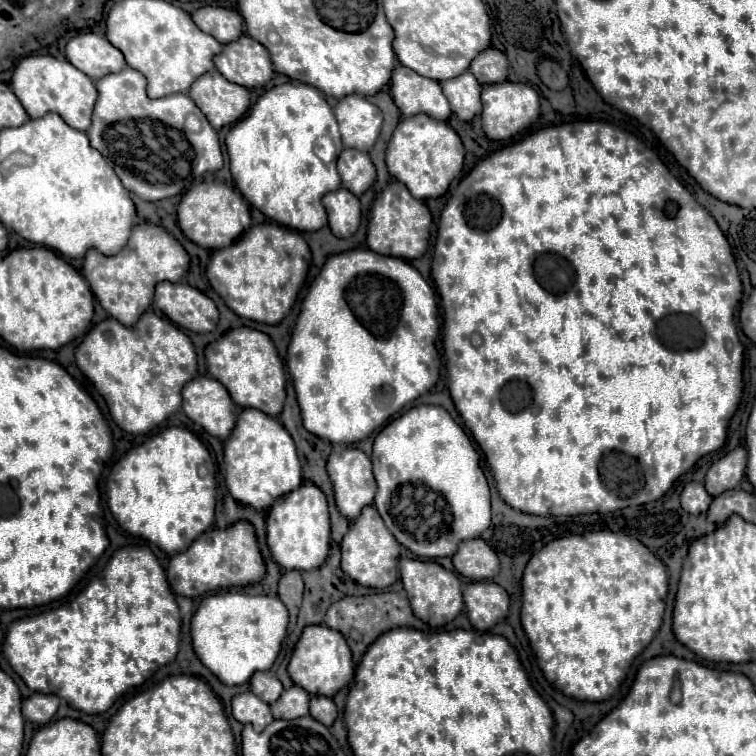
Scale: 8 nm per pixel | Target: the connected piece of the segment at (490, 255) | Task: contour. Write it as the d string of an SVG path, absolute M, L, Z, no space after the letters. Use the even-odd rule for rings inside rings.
M584 120L558 125L550 125L539 129L524 138L508 146L494 151L484 158L474 170L458 184L456 192L452 194L450 202L444 206L438 222L438 238L434 246L434 260L432 260L432 278L438 288L438 294L442 298L442 312L444 312L444 356L446 356L446 370L448 370L448 389L458 414L462 416L466 428L470 430L472 438L480 446L480 450L486 456L486 462L492 470L492 476L496 480L496 490L500 498L510 504L514 510L536 514L536 516L580 516L580 514L606 514L614 510L622 510L628 506L642 506L648 502L654 502L662 498L674 485L674 480L688 472L702 456L716 452L722 448L726 440L726 428L736 412L740 398L742 398L742 356L744 348L738 338L738 330L734 324L734 310L742 298L742 282L738 276L738 269L730 244L722 230L718 228L716 220L698 204L686 206L686 202L692 202L686 188L668 172L668 168L662 164L662 160L655 152L646 148L634 134L606 124L603 121ZM678 200L678 214L674 218L666 216L666 202Z

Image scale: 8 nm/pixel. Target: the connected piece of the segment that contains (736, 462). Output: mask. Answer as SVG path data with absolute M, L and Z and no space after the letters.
M738 446L708 468L704 486L710 496L718 496L726 490L736 488L744 478L744 472L746 472L746 450Z

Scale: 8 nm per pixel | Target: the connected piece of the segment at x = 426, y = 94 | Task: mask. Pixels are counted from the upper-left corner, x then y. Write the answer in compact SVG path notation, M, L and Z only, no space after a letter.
M398 64L392 72L390 94L404 118L414 114L428 114L434 120L448 120L452 114L440 84L414 74L414 70L406 70L402 64Z

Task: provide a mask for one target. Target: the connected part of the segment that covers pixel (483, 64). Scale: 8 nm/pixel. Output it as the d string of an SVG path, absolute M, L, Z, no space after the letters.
M488 48L478 54L478 58L474 58L474 62L470 64L470 72L482 86L498 84L508 78L508 60L500 50Z

